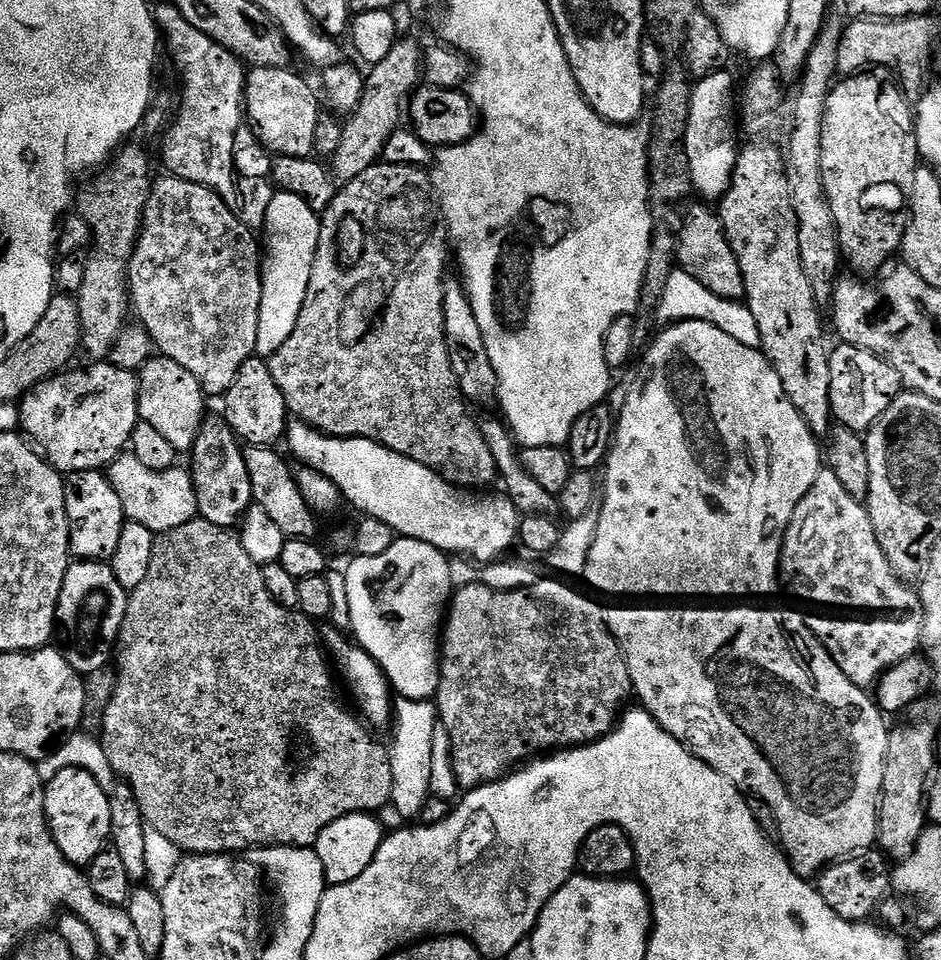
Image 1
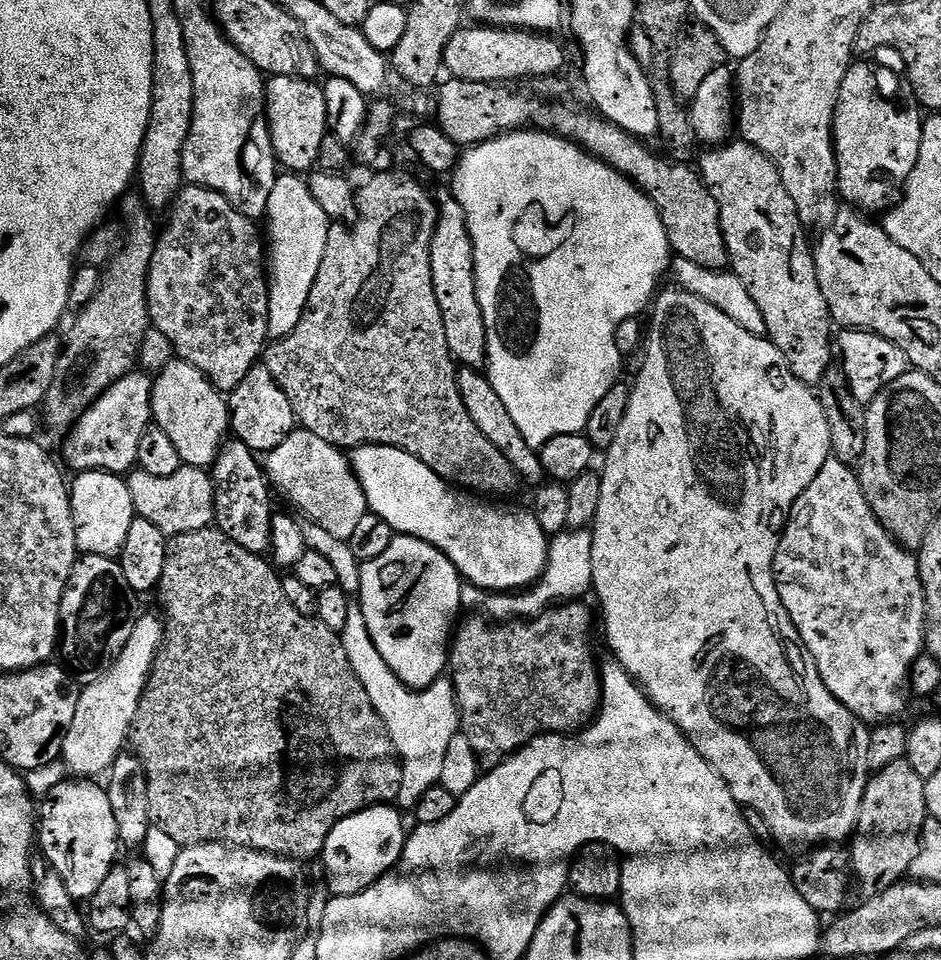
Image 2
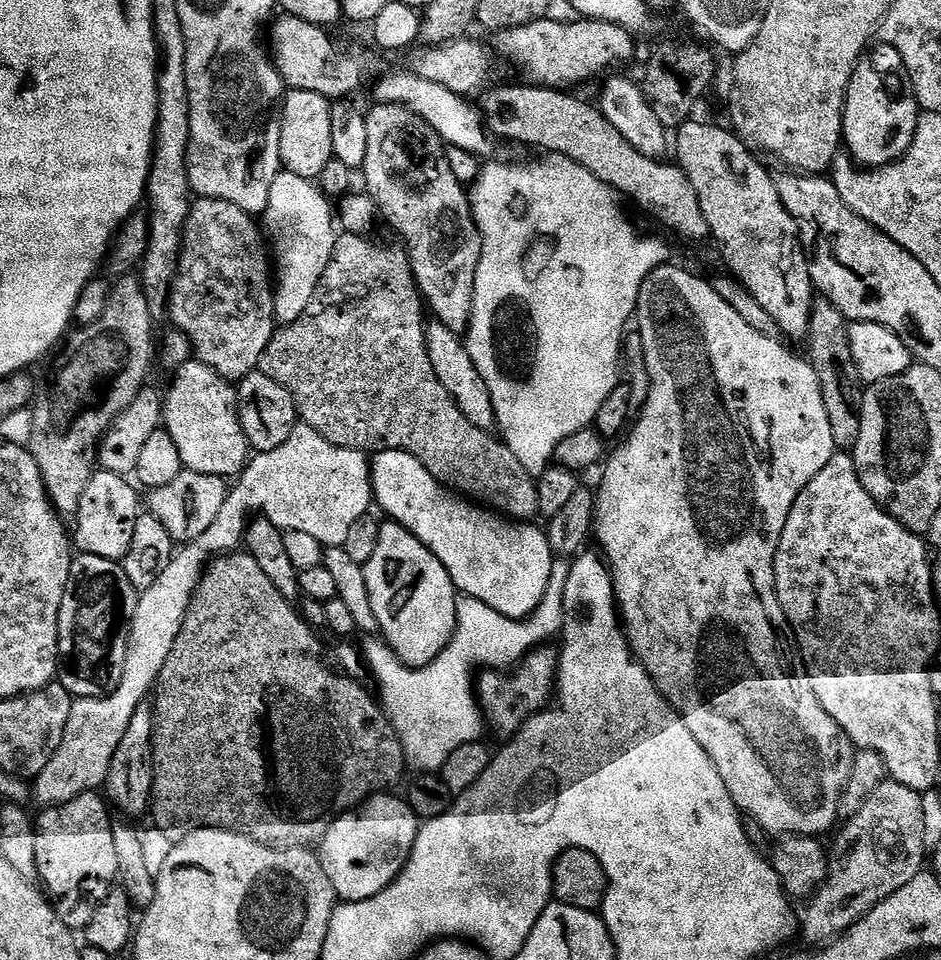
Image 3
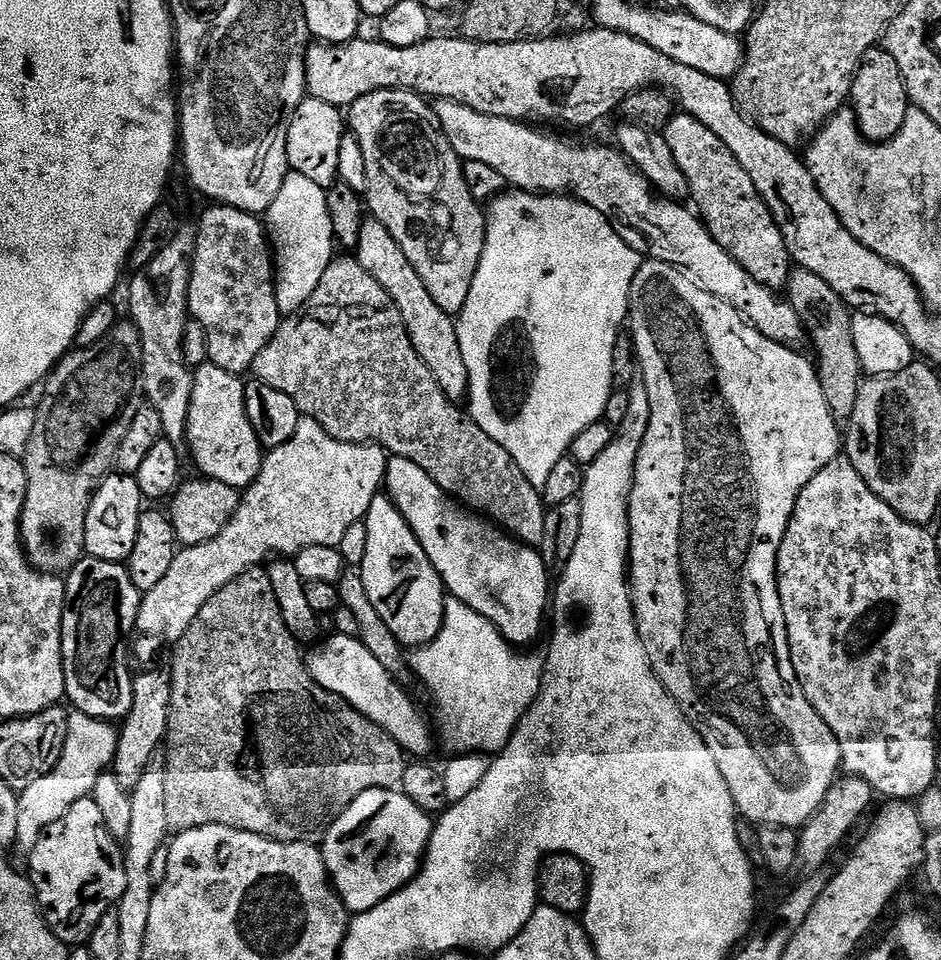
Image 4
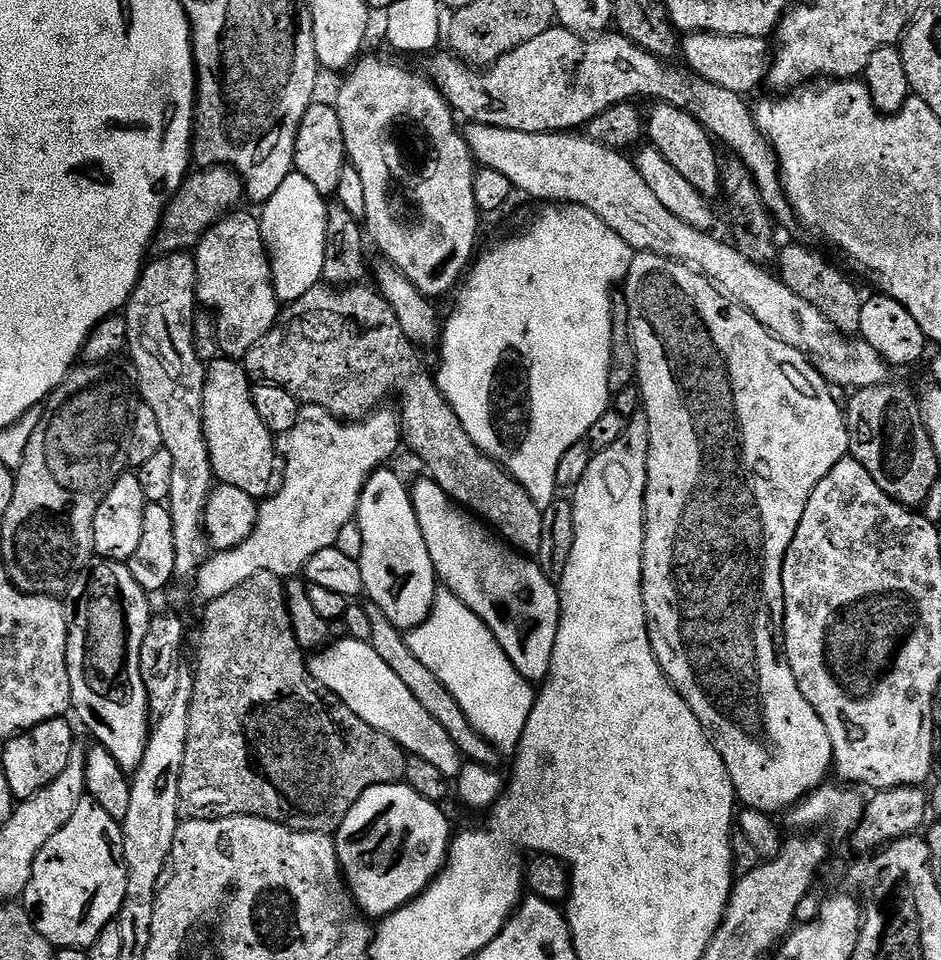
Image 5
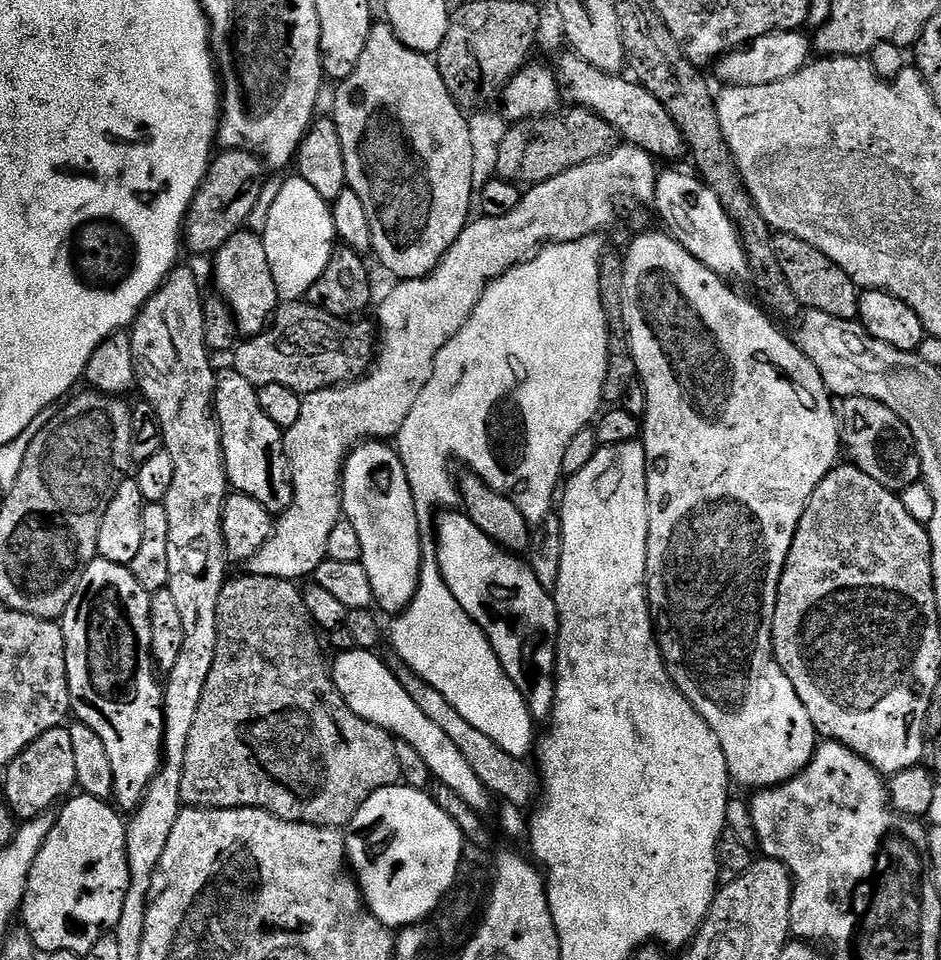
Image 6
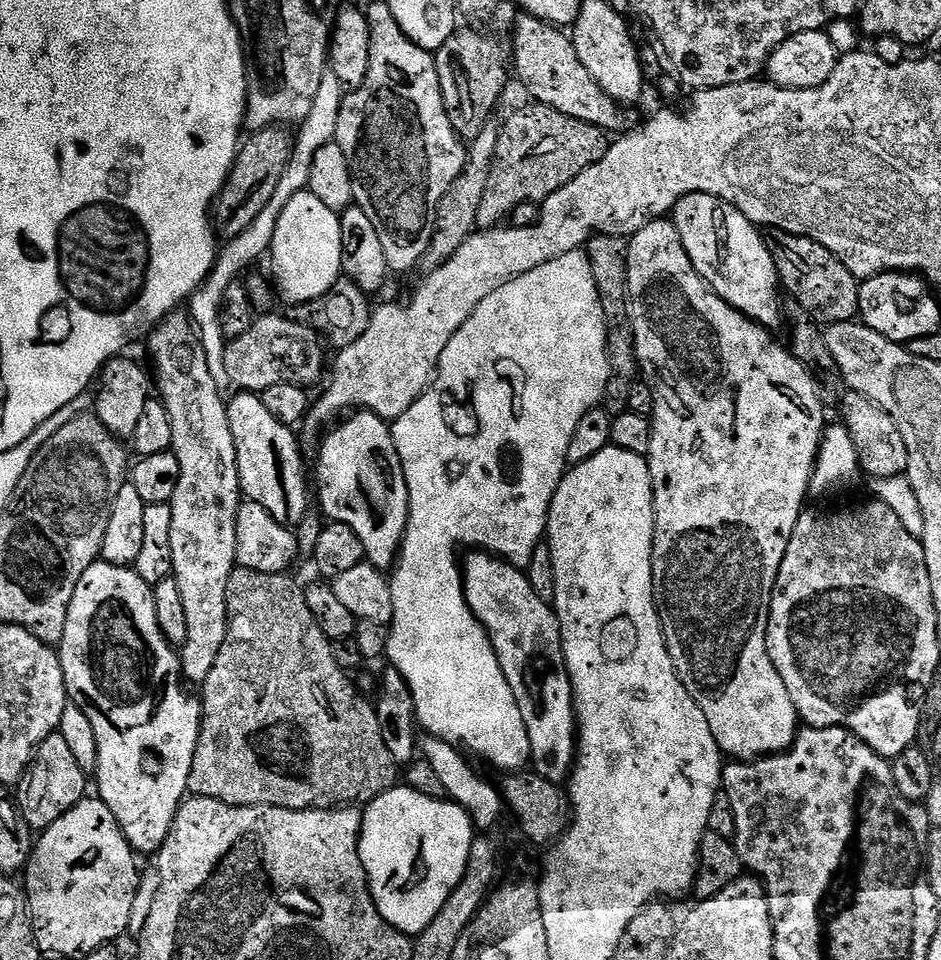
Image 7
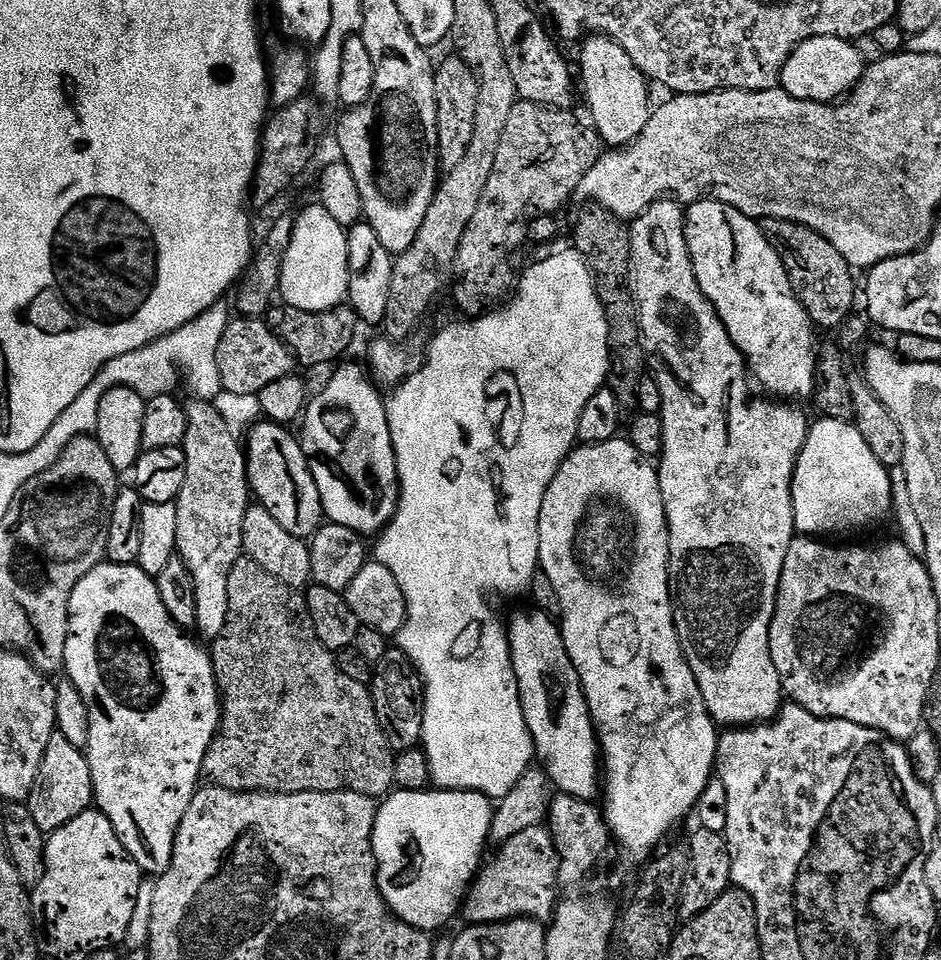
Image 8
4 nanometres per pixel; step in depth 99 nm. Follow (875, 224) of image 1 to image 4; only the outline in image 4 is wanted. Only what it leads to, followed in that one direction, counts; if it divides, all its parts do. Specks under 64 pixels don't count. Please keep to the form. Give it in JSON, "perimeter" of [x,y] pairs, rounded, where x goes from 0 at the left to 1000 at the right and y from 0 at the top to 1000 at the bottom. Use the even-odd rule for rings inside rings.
{"perimeter":[[[938,48],[927,50],[914,61],[914,71],[905,86],[903,111],[910,119],[914,139],[921,146],[943,148],[952,143],[954,135],[959,135],[967,111],[965,95],[954,73],[954,65],[950,65],[950,60]]]}

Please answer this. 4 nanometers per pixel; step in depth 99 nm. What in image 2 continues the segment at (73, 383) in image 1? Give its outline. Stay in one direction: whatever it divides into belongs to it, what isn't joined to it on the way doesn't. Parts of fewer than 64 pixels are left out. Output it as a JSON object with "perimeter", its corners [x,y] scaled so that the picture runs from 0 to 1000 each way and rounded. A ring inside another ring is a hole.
{"perimeter":[[[141,385],[135,392],[121,398],[119,402],[108,409],[101,422],[85,433],[85,439],[77,443],[71,451],[72,459],[68,463],[68,475],[72,483],[81,488],[82,493],[87,492],[122,492],[135,494],[146,486],[147,460],[151,452],[163,441],[162,435],[162,397],[163,393],[152,385]]]}

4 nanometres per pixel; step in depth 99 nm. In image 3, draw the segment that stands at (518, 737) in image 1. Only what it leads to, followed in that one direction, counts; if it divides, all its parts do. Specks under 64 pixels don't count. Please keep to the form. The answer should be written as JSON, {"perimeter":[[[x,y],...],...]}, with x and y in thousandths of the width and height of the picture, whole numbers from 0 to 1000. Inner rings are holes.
{"perimeter":[[[575,673],[562,679],[546,697],[546,702],[536,698],[514,698],[504,713],[510,741],[514,743],[518,757],[535,769],[543,769],[553,761],[561,747],[577,742],[589,725],[593,679],[590,674]]]}

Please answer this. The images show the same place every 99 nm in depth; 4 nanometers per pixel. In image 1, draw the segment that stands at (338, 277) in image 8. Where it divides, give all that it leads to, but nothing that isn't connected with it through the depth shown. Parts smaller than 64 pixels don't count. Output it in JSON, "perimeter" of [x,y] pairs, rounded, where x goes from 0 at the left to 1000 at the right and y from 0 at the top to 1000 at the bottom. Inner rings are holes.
{"perimeter":[[[294,199],[283,219],[278,239],[277,326],[274,327],[274,354],[271,370],[284,373],[294,367],[312,348],[325,302],[338,279],[338,252],[341,226],[317,202]]]}

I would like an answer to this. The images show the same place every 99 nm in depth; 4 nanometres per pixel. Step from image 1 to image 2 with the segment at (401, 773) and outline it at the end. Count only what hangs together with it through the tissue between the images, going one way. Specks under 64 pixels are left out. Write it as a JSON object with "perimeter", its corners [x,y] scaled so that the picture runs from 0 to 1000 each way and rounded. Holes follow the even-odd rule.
{"perimeter":[[[376,627],[372,631],[368,656],[361,658],[361,664],[363,673],[368,673],[368,685],[372,685],[376,702],[380,702],[380,710],[389,715],[389,723],[393,723],[393,731],[397,731],[397,740],[402,740],[419,773],[421,784],[425,788],[427,819],[424,841],[441,843],[453,826],[467,818],[475,778],[485,764],[490,761],[489,739],[485,736],[485,720],[480,709],[469,706],[462,708],[456,717],[445,719],[430,715],[419,702],[419,698],[410,694],[406,681],[402,681],[402,673],[397,673],[393,665],[382,628]]]}

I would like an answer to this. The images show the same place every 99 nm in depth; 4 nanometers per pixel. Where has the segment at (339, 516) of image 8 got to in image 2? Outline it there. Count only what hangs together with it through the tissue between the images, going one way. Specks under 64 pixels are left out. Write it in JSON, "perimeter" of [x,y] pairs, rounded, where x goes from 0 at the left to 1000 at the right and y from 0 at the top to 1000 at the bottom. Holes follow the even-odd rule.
{"perimeter":[[[421,556],[418,557],[413,571],[411,571],[404,580],[390,584],[390,586],[384,591],[383,597],[385,598],[385,610],[380,618],[380,628],[385,635],[385,640],[389,644],[389,652],[391,653],[393,665],[397,669],[397,673],[402,673],[402,681],[406,681],[410,694],[414,694],[414,698],[419,698],[419,702],[430,715],[443,719],[456,717],[462,708],[467,708],[473,703],[474,697],[478,692],[478,668],[481,666],[482,655],[487,650],[485,641],[491,638],[491,616],[489,617],[491,601],[489,596],[478,585],[476,578],[472,575],[468,575],[461,569],[448,565],[443,558]]]}

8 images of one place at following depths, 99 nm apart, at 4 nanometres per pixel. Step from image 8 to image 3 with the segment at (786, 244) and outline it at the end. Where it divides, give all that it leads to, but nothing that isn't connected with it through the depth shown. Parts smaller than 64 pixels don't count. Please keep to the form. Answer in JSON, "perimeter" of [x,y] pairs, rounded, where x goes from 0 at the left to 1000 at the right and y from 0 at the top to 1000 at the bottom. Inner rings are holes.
{"perimeter":[[[867,310],[863,314],[861,340],[857,355],[857,374],[862,379],[874,406],[874,419],[878,423],[878,435],[882,435],[882,452],[886,452],[889,468],[904,469],[910,466],[912,452],[916,449],[914,419],[916,397],[912,381],[908,381],[908,365],[903,365],[902,335],[880,313]]]}

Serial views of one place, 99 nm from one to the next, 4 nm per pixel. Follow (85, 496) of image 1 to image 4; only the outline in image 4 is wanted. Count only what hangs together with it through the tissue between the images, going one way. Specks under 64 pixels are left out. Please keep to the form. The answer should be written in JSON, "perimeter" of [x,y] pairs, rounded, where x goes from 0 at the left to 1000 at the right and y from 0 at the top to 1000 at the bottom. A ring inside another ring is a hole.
{"perimeter":[[[120,494],[114,496],[104,506],[91,535],[91,560],[89,574],[99,583],[112,583],[132,588],[142,573],[147,560],[147,540],[151,532],[151,518],[147,502],[140,494]]]}

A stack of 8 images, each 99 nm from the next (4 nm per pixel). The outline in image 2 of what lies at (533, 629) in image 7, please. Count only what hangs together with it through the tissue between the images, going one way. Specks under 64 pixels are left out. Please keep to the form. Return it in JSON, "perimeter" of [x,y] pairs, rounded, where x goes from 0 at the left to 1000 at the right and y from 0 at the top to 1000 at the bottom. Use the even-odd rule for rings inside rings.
{"perimeter":[[[386,463],[384,467],[373,468],[372,478],[394,533],[414,544],[418,555],[443,558],[448,565],[475,577],[490,601],[503,608],[503,614],[544,619],[549,615],[564,614],[577,598],[582,588],[584,558],[572,548],[572,540],[565,531],[556,533],[553,529],[530,529],[527,523],[513,525],[510,522],[513,520],[478,506],[464,492],[457,490],[457,485],[426,467]]]}

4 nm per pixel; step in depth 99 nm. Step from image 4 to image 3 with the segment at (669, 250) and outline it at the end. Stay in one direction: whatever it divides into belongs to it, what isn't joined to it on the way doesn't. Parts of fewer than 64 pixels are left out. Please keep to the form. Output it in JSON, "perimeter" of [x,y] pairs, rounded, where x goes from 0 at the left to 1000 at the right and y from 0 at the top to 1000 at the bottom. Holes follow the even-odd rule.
{"perimeter":[[[436,73],[417,75],[401,85],[400,100],[399,103],[405,108],[426,108],[427,111],[444,119],[468,141],[473,151],[498,157],[509,165],[519,165],[515,163],[523,158],[525,146],[515,130],[514,122],[498,103],[482,98],[482,94],[474,94],[474,90],[465,90],[465,85],[453,85],[453,81]]]}

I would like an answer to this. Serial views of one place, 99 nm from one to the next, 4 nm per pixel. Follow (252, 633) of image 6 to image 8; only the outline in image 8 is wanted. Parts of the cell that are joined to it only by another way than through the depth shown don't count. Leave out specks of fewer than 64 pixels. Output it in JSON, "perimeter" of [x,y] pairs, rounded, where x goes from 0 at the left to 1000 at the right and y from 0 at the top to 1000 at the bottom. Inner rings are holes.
{"perimeter":[[[257,581],[249,585],[249,594],[244,594],[244,635],[240,644],[240,652],[232,666],[224,668],[223,682],[230,714],[234,716],[234,759],[225,770],[223,781],[217,791],[216,811],[222,818],[239,821],[245,825],[294,825],[295,827],[321,827],[322,825],[379,825],[396,831],[404,831],[418,820],[419,794],[421,789],[410,766],[403,756],[402,744],[390,711],[377,708],[370,700],[361,697],[358,684],[338,665],[334,656],[334,648],[329,644],[327,626],[322,616],[304,610],[304,606],[295,606],[291,598],[283,598],[274,585]]]}

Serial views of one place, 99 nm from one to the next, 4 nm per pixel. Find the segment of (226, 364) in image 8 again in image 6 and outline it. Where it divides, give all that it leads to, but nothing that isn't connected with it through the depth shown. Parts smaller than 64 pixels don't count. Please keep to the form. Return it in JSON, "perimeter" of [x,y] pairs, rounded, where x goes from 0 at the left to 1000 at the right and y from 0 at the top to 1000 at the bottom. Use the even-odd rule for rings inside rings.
{"perimeter":[[[306,315],[293,325],[287,340],[272,350],[262,351],[252,357],[249,370],[245,372],[245,382],[261,398],[272,401],[273,405],[288,400],[308,402],[308,406],[326,410],[343,404],[365,402],[379,394],[386,393],[392,386],[397,375],[397,342],[383,335],[367,335],[360,329],[346,327],[342,322],[335,321],[326,315]]]}

